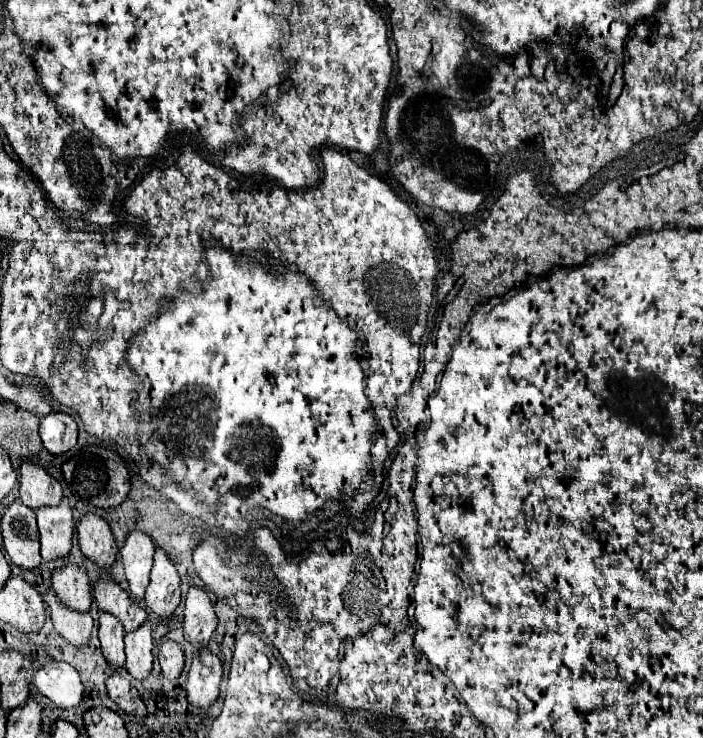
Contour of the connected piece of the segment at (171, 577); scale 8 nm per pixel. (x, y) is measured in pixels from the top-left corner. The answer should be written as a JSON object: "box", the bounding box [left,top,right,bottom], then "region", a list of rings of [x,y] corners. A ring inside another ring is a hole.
{"box":[145,548,179,618],"region":[[[157,548],[155,564],[151,570],[151,582],[145,592],[145,604],[161,618],[169,618],[179,606],[179,574],[167,554]]]}

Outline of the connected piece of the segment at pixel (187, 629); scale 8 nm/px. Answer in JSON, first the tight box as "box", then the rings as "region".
{"box":[183,588,217,650],"region":[[[191,588],[185,598],[185,620],[183,620],[185,640],[203,650],[207,648],[215,628],[217,628],[217,616],[209,594],[205,590]]]}

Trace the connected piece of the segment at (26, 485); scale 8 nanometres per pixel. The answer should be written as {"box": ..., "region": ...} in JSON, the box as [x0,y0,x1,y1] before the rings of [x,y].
{"box":[21,462,63,510],"region":[[[23,462],[21,464],[21,502],[29,506],[31,510],[43,508],[43,506],[57,506],[63,498],[61,484],[45,472],[45,468]]]}

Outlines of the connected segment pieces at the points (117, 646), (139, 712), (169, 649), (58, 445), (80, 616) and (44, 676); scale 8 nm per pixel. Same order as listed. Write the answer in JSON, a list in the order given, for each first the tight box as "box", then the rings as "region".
[{"box":[99,614,125,670],"region":[[[101,614],[101,618],[99,618],[101,652],[113,670],[121,670],[125,664],[123,636],[125,636],[125,630],[123,630],[121,622],[113,614]]]},{"box":[107,674,147,722],"region":[[[113,674],[109,676],[107,680],[107,692],[109,692],[109,698],[123,710],[127,712],[129,716],[133,716],[137,722],[143,722],[147,710],[145,710],[145,704],[143,700],[139,698],[137,692],[133,692],[133,686],[127,678],[123,678],[121,674]]]},{"box":[159,640,183,680],"region":[[[165,640],[161,644],[161,650],[159,650],[159,664],[161,664],[161,672],[165,678],[169,680],[175,680],[181,676],[183,672],[183,650],[177,642],[173,640]]]},{"box":[39,412,77,454],"region":[[[51,412],[41,418],[39,438],[51,454],[63,454],[77,444],[77,422],[69,414]]]},{"box":[45,592,93,648],"region":[[[49,592],[45,598],[45,604],[51,608],[51,620],[55,630],[75,648],[89,644],[91,630],[93,630],[93,618],[89,612],[73,612],[67,606],[63,606],[53,592]]]},{"box":[31,662,83,708],"region":[[[49,662],[31,676],[33,688],[61,708],[79,706],[83,700],[83,684],[79,672],[65,662]]]}]

